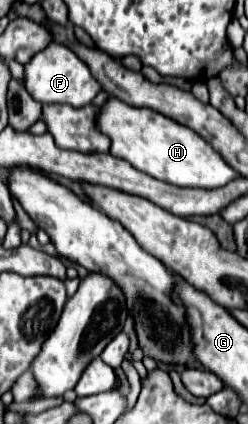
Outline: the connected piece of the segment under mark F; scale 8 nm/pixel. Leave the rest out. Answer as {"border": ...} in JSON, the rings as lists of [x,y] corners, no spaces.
{"border":[[[51,42],[45,50],[37,52],[29,64],[25,64],[25,86],[41,104],[71,104],[73,108],[91,104],[97,92],[103,90],[89,72],[89,66],[77,54],[73,54],[71,48],[57,42]]]}

